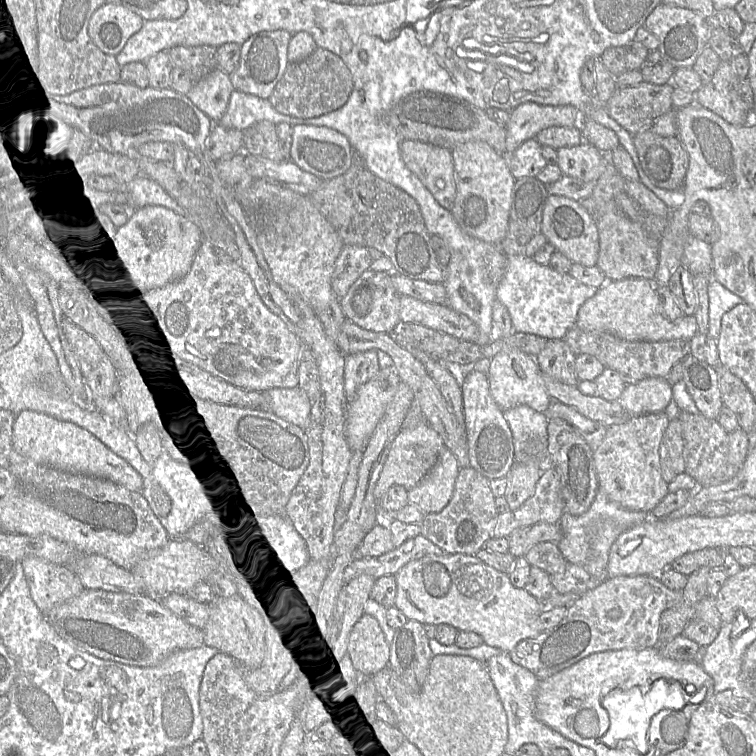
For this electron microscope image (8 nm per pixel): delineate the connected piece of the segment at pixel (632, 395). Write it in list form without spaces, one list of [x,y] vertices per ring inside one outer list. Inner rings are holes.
[[[649,377],[625,386],[617,403],[631,416],[663,412],[672,400],[672,386],[665,378]]]

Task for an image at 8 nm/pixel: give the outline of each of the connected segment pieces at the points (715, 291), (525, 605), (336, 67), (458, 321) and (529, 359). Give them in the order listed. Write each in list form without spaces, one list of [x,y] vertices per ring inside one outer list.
[[[715,279],[710,280],[708,285],[709,298],[709,323],[708,336],[717,344],[721,330],[722,316],[736,305],[744,302],[736,294],[729,291]]]
[[[444,554],[409,561],[395,575],[394,607],[408,620],[421,624],[449,624],[458,631],[479,634],[491,647],[509,654],[521,641],[539,635],[542,602],[524,588],[514,587],[509,575],[488,566],[474,555]]]
[[[317,47],[306,59],[289,63],[268,100],[274,109],[282,114],[297,118],[314,118],[343,106],[352,89],[352,74],[341,57]]]
[[[400,296],[399,319],[402,323],[417,323],[463,341],[476,343],[479,337],[477,325],[467,316],[447,305],[424,302],[410,296]]]
[[[503,350],[491,358],[486,375],[490,394],[502,411],[518,405],[527,405],[537,412],[545,413],[552,401],[535,357],[519,350]]]

